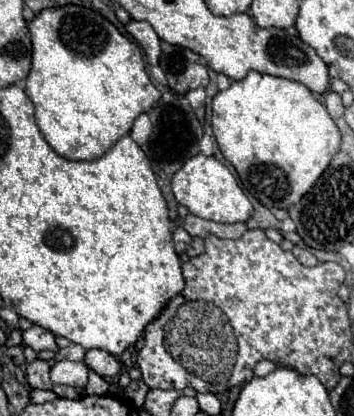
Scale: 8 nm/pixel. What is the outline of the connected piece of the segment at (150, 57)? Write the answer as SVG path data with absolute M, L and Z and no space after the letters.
M131 20L125 30L137 40L137 44L143 48L145 56L147 56L147 62L149 64L157 64L159 60L159 54L161 54L161 46L159 46L159 36L153 32L153 28L147 24L147 22L137 22L137 20Z

